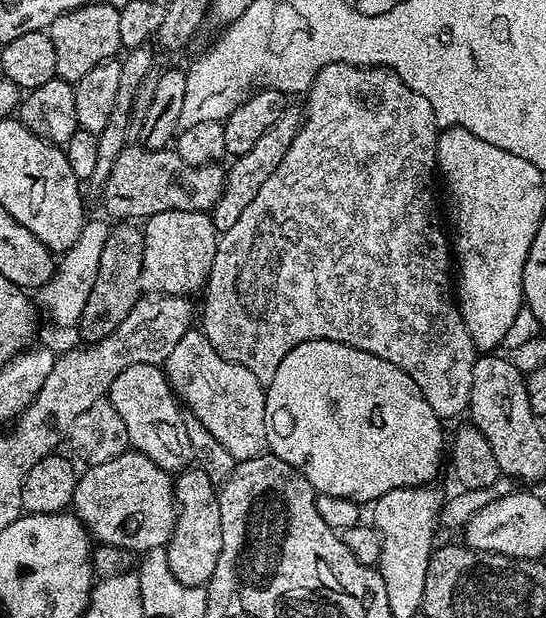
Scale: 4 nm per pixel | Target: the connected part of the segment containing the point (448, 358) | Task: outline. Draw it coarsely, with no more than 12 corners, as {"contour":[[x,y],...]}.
{"contour":[[328,64],[220,233],[199,328],[268,386],[303,342],[399,366],[449,422],[431,102]]}

